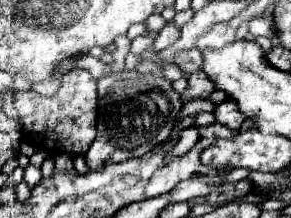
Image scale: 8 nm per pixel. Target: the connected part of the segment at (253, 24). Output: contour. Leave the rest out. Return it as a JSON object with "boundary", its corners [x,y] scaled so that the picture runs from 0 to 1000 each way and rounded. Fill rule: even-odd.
{"boundary":[[[876,83],[856,106],[856,147],[873,165],[914,165],[935,174],[945,138],[931,87]]]}

